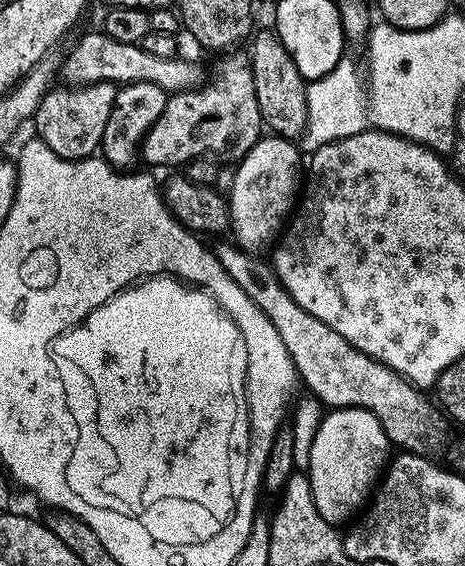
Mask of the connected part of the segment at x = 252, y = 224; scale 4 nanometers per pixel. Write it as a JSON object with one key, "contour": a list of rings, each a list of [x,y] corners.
{"contour":[[[269,134],[259,138],[236,165],[234,182],[227,195],[230,231],[234,243],[245,253],[264,255],[278,241],[301,188],[298,151],[294,141]]]}

